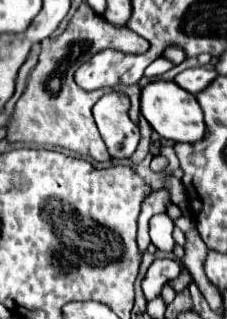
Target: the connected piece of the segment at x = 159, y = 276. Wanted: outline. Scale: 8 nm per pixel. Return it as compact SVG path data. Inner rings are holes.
M153 260L153 264L149 266L149 270L141 282L141 288L143 288L147 302L157 298L161 294L161 288L169 280L177 278L179 272L181 272L181 266L175 260Z

